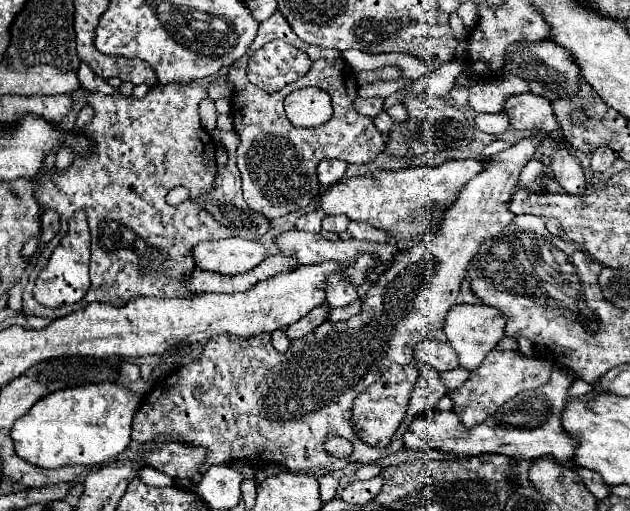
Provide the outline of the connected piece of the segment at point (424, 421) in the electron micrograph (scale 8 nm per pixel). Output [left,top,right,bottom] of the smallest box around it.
[404,366,576,464]

